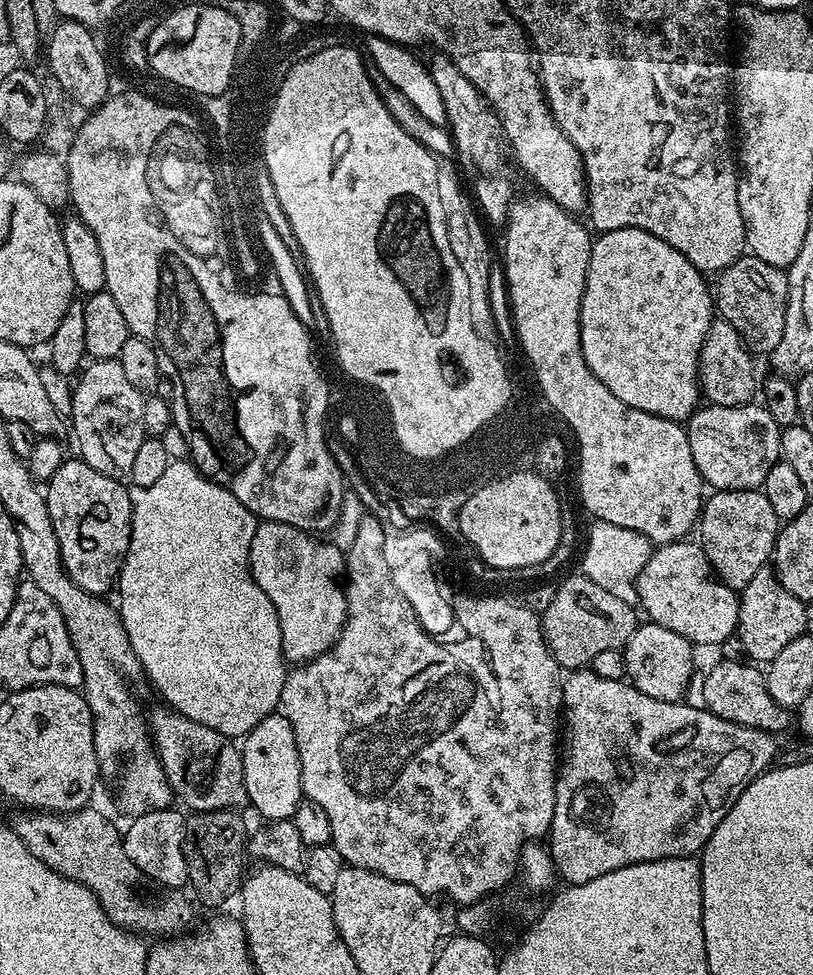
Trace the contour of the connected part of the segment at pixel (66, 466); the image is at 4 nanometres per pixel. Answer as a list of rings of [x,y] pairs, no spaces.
[[[79,458],[65,459],[58,466],[54,475],[46,480],[46,499],[50,510],[50,522],[54,526],[54,534],[58,538],[60,557],[68,577],[79,588],[95,596],[104,596],[108,591],[117,587],[120,578],[120,568],[130,546],[132,537],[132,493],[127,487],[123,488],[121,481],[114,476],[107,476],[94,466],[90,466]]]

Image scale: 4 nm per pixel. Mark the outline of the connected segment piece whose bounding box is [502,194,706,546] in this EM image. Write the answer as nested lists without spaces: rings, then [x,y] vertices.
[[[535,195],[513,199],[503,229],[502,263],[510,294],[512,324],[516,328],[515,343],[520,344],[524,351],[535,382],[544,386],[548,400],[552,400],[554,407],[560,408],[563,416],[568,416],[579,440],[584,440],[584,484],[578,499],[584,503],[589,517],[614,522],[614,526],[626,526],[626,530],[642,534],[656,546],[674,544],[685,539],[691,528],[693,531],[697,527],[706,499],[704,479],[698,466],[694,466],[694,454],[690,454],[687,427],[679,420],[667,420],[646,414],[634,406],[626,406],[626,402],[622,402],[622,398],[614,398],[614,394],[598,382],[594,370],[586,366],[580,341],[580,307],[594,236],[576,221],[579,219],[573,213],[558,206],[549,196]]]

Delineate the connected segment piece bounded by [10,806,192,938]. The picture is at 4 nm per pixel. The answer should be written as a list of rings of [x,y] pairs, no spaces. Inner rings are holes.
[[[85,806],[76,812],[20,810],[10,820],[10,826],[18,838],[26,842],[26,850],[30,850],[38,862],[91,890],[104,913],[120,928],[145,937],[156,936],[152,938],[171,938],[185,933],[192,920],[191,906],[180,894],[169,895],[172,896],[169,900],[160,900],[157,904],[139,900],[132,885],[138,880],[138,873],[134,862],[126,858],[121,829],[116,829],[98,809],[92,807]]]

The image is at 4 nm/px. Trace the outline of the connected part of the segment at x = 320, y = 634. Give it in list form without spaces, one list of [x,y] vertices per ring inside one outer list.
[[[260,520],[254,530],[254,538],[250,542],[248,566],[252,569],[252,577],[257,586],[270,598],[274,610],[278,614],[278,622],[282,630],[282,650],[285,661],[289,665],[299,666],[308,663],[316,656],[321,656],[335,644],[340,631],[348,621],[348,600],[344,596],[344,588],[336,579],[346,572],[346,552],[324,538],[302,531],[289,524],[277,520]]]

